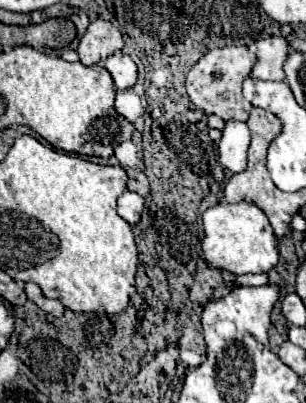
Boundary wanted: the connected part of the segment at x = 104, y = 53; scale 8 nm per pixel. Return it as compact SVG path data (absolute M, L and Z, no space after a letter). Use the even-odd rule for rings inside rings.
M96 19L90 23L84 37L80 39L76 53L80 55L82 65L96 65L108 59L114 51L120 51L122 47L122 33L110 21Z

